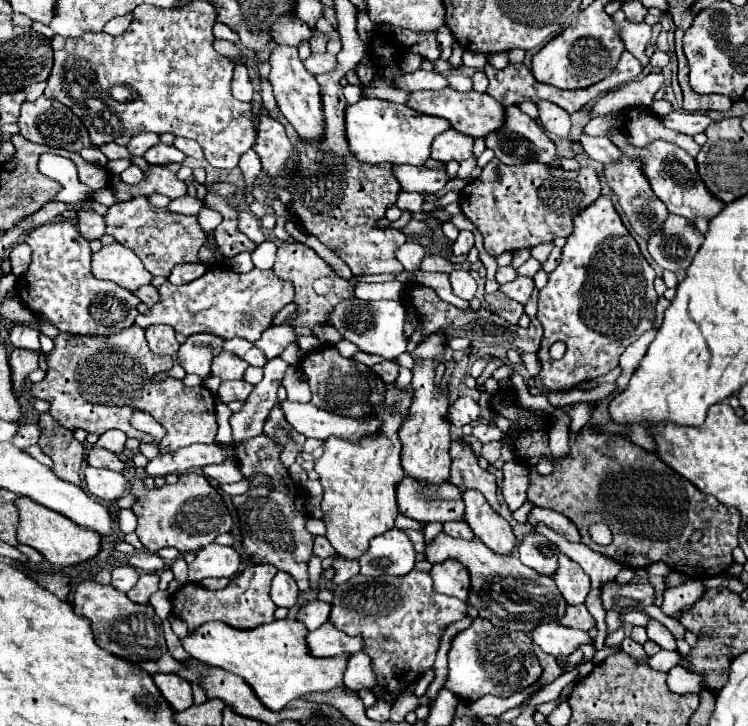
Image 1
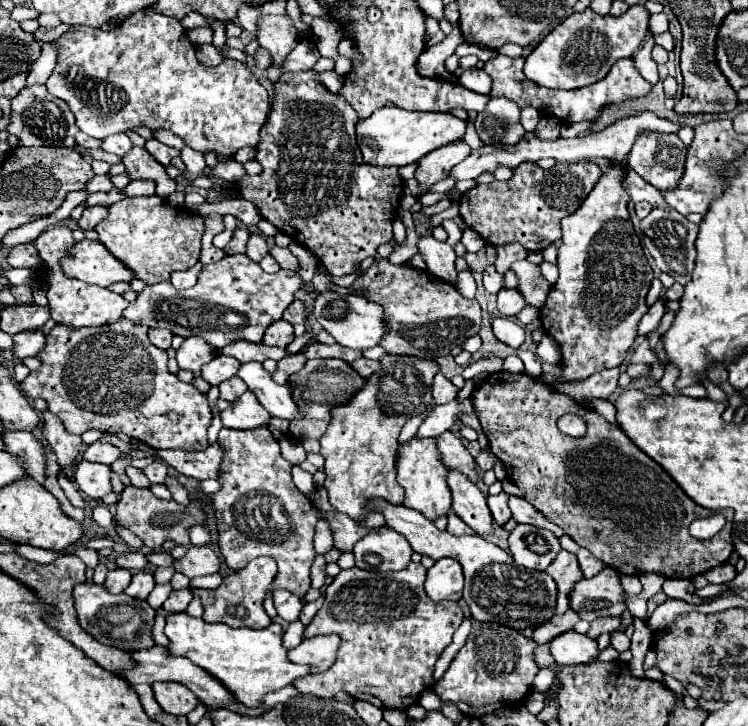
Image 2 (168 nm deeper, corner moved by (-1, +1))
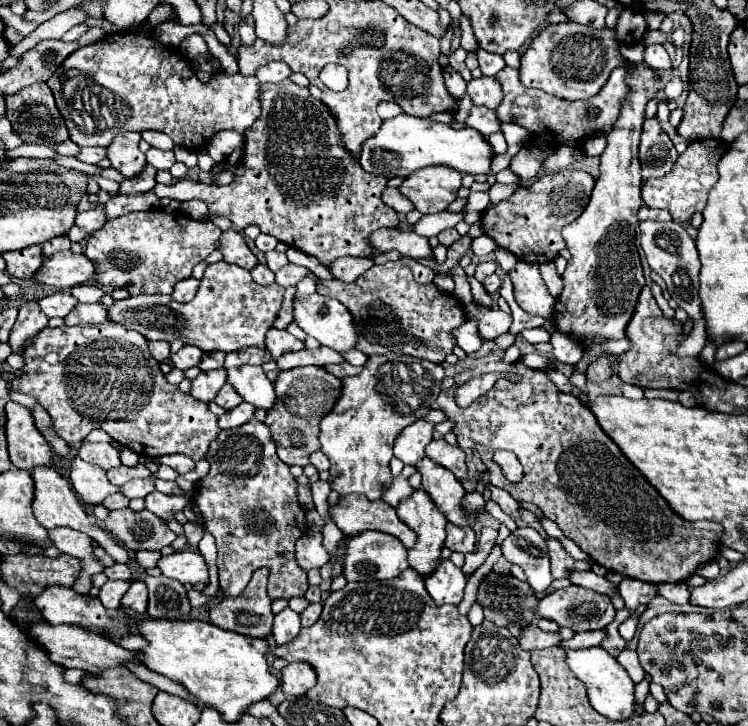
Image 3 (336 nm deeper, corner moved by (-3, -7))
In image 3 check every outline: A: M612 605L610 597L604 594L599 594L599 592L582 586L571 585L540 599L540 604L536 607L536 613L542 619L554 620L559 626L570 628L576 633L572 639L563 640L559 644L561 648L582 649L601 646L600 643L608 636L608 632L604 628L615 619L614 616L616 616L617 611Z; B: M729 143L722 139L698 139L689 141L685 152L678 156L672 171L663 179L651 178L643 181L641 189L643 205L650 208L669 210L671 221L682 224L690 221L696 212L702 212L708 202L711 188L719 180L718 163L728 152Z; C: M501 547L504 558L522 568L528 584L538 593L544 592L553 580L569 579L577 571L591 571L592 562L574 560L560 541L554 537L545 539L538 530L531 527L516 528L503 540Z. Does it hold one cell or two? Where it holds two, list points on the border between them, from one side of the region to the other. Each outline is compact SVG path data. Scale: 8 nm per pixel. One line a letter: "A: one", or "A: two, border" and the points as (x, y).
A: two, border (603, 629), (598, 628), (576, 633)
B: one
C: two, border (545, 539), (544, 542), (547, 545), (550, 560), (550, 574), (553, 579)

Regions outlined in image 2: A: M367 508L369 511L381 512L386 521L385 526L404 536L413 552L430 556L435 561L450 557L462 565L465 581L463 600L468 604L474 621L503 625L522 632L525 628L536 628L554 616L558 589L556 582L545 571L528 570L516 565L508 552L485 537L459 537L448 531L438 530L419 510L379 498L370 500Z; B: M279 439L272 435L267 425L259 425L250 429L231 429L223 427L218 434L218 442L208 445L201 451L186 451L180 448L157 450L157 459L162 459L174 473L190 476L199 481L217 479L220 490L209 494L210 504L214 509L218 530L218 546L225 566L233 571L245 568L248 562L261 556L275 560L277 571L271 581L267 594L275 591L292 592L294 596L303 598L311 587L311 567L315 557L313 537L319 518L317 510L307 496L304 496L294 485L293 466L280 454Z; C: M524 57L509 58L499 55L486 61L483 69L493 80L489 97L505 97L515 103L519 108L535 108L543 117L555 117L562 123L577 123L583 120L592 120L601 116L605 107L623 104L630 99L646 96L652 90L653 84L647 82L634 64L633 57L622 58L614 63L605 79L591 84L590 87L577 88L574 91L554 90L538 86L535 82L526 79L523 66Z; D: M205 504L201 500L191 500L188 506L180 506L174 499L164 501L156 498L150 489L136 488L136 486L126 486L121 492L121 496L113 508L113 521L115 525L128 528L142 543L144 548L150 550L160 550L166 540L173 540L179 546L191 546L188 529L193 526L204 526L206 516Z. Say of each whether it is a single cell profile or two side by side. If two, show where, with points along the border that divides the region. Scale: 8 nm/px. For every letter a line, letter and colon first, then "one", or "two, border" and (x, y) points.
A: one
B: two, border (217, 442), (221, 449), (221, 459), (217, 467), (217, 479)
C: one
D: one

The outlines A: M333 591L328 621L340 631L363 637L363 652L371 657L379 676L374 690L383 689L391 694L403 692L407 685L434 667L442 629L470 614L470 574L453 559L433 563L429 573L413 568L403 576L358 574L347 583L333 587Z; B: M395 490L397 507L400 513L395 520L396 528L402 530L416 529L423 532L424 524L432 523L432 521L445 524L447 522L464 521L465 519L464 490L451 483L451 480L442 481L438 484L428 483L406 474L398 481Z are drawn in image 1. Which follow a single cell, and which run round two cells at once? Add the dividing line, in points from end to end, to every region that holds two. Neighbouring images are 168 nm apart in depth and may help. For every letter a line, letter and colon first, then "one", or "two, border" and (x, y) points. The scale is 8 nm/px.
A: two, border (428, 573), (432, 586), (438, 592), (453, 596), (467, 604)
B: two, border (399, 514), (418, 520), (423, 524)

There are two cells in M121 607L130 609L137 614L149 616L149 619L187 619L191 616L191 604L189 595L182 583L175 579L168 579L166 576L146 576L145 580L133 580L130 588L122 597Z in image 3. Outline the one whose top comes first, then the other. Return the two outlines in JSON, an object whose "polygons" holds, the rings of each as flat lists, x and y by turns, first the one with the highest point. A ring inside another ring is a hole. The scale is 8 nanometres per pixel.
{"polygons":[[[146,576,149,619,187,619,191,616,189,595,182,583,166,576]],[[133,580,130,588,122,597,121,607,137,614,144,614,148,607,148,589,145,580]]]}

